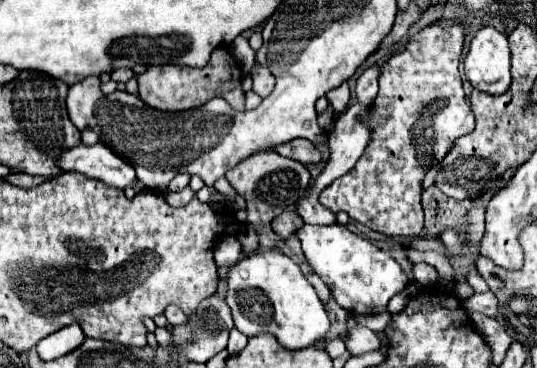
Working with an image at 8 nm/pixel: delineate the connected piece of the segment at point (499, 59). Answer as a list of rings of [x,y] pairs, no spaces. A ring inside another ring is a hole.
[[[487,26],[477,32],[465,58],[465,76],[473,88],[499,96],[511,86],[511,52],[507,38]]]

